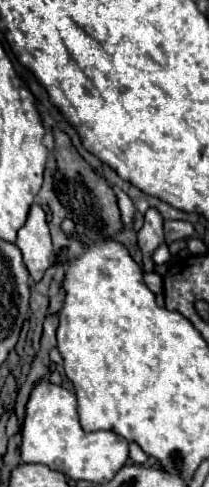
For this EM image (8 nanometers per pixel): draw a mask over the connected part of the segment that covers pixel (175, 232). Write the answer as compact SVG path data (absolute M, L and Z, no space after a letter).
M165 221L165 243L177 239L189 239L193 235L193 225L187 221Z

